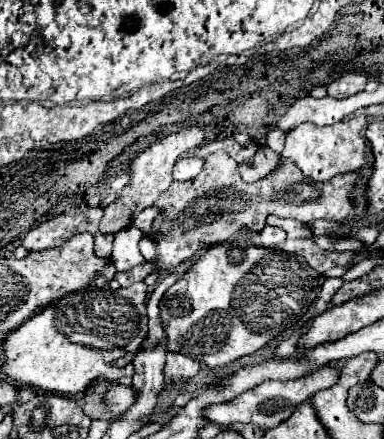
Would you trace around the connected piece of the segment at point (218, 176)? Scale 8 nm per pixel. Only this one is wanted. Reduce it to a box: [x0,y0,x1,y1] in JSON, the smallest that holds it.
[155,152,357,270]

